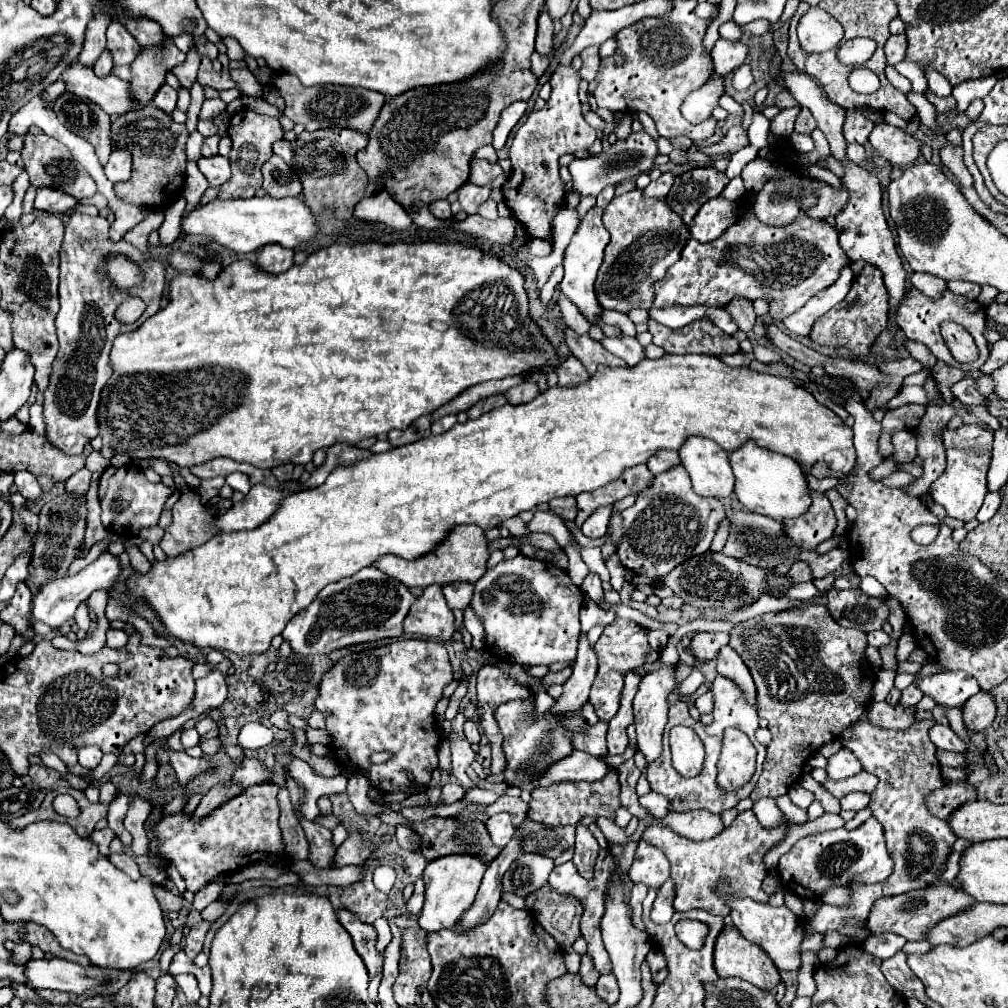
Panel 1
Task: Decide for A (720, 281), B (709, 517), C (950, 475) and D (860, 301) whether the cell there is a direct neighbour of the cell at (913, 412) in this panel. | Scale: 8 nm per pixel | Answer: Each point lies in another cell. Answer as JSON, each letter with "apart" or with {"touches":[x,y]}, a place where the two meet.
{"A":"apart","B":"apart","C":"apart","D":"apart"}

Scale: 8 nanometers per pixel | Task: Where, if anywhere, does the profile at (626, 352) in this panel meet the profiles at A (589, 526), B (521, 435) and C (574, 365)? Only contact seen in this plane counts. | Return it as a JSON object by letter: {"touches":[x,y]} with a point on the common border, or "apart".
{"A":"apart","B":{"touches":[638,363]},"C":"apart"}

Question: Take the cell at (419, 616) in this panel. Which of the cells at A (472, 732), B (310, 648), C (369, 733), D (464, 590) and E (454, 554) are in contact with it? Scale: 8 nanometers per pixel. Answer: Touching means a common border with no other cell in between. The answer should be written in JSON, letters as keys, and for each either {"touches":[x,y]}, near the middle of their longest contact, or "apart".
{"A":"apart","B":{"touches":[406,616]},"C":{"touches":[434,639]},"D":{"touches":[445,599]},"E":{"touches":[432,584]}}

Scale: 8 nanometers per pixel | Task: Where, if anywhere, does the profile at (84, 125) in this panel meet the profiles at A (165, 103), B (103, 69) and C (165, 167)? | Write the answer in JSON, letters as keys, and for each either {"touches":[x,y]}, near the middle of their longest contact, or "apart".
{"A":"apart","B":"apart","C":{"touches":[112,132]}}

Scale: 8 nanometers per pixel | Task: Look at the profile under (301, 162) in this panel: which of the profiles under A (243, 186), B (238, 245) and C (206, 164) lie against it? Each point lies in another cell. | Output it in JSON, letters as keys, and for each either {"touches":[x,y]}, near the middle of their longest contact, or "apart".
{"A":{"touches":[275,142]},"B":{"touches":[308,206]},"C":"apart"}

